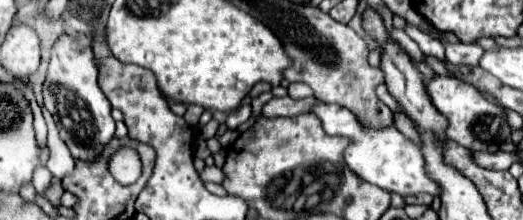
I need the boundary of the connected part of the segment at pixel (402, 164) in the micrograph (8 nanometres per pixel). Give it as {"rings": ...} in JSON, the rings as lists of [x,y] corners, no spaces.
{"rings":[[[317,104],[317,108],[313,108],[313,112],[319,116],[319,120],[323,122],[323,130],[331,136],[347,136],[351,138],[351,146],[345,150],[345,162],[347,166],[357,172],[363,180],[387,190],[387,192],[395,192],[399,196],[417,196],[421,192],[427,192],[431,196],[437,196],[437,184],[433,184],[433,180],[429,180],[429,176],[425,176],[425,164],[423,164],[423,156],[417,144],[413,144],[409,138],[405,138],[395,126],[389,128],[367,128],[363,126],[357,116],[339,106],[339,104]]]}

